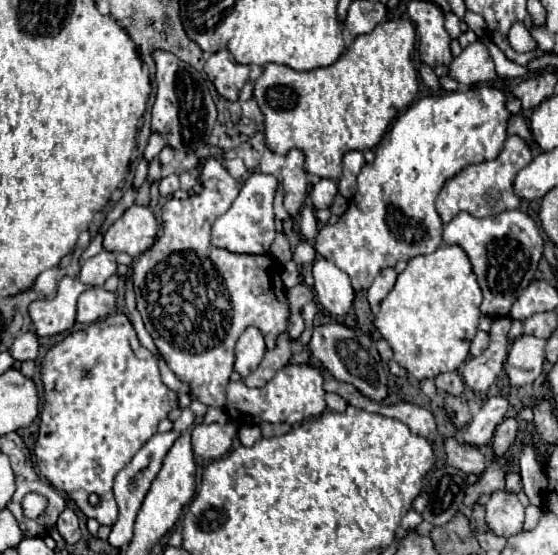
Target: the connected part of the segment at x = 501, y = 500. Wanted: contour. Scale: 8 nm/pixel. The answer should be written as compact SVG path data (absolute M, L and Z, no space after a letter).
M494 491L492 499L486 503L486 525L498 537L512 537L522 531L524 505L514 493Z

